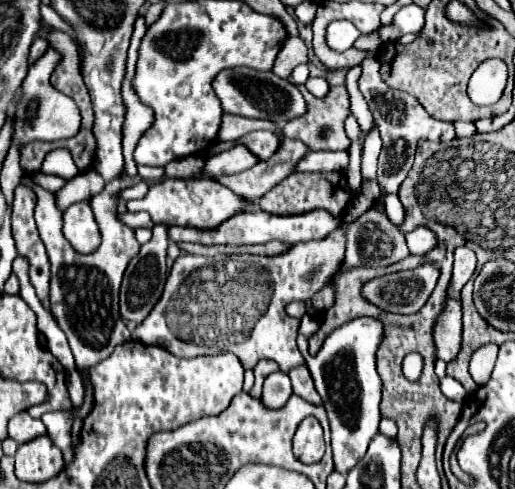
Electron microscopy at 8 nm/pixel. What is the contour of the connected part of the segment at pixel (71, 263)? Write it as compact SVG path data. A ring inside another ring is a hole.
M28 175L22 177L22 185L30 187L36 195L36 209L34 219L40 231L40 237L46 245L50 265L52 265L52 277L50 277L50 311L58 323L58 327L66 333L76 369L84 375L84 385L92 389L92 381L88 377L88 369L100 361L104 361L116 345L130 339L130 331L126 329L120 307L118 307L118 289L122 283L122 275L126 271L128 261L138 255L140 243L134 237L134 229L122 225L116 219L116 197L124 187L130 187L138 183L140 177L130 179L124 175L120 183L108 183L100 195L94 197L94 219L100 227L102 243L94 253L82 255L78 253L70 243L66 243L62 235L62 213L58 211L56 197L36 185Z

